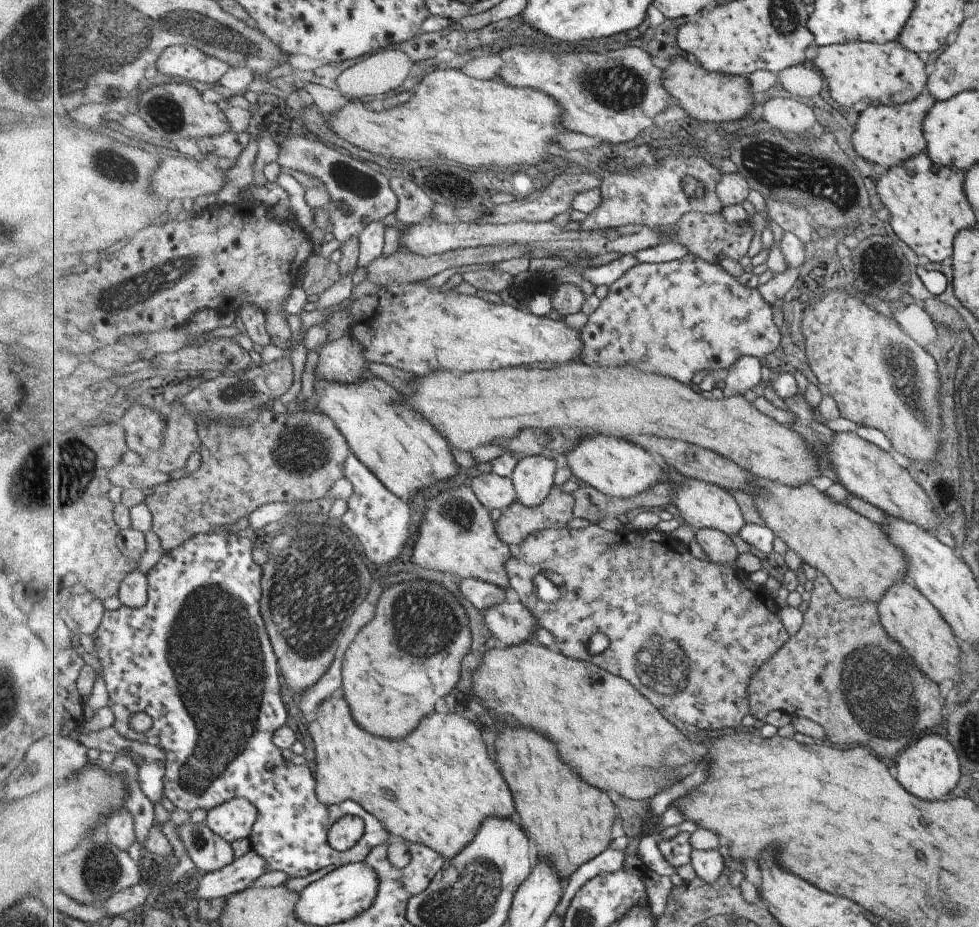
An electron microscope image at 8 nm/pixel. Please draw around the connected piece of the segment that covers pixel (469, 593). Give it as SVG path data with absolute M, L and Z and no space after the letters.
M464 579L459 588L474 606L484 612L508 600L508 592L504 587L480 579Z

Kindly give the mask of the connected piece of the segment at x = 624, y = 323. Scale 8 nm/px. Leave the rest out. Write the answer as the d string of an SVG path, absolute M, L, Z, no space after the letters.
M693 252L690 255L686 255L683 259L676 259L670 262L640 263L632 270L629 270L617 283L609 287L609 290L608 296L601 301L600 306L589 316L588 323L582 328L583 341L586 343L587 350L583 357L579 358L578 364L584 363L595 369L606 369L609 371L611 369L616 370L617 368L634 367L636 370L644 371L645 373L672 377L687 385L692 385L692 380L694 380L697 372L702 372L702 370L712 372L714 370L722 370L722 368L730 370L736 362L746 356L757 356L764 359L764 356L768 356L772 352L776 353L783 342L783 330L778 328L772 306L764 300L764 296L757 289L752 289L752 300L750 300L750 288L744 286L737 277L734 278L722 264L712 262L700 255L695 255Z

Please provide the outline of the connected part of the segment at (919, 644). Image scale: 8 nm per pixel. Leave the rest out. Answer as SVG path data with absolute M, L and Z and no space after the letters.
M911 582L894 583L876 604L888 636L904 647L920 672L937 685L946 678L955 684L962 680L957 636L939 610Z

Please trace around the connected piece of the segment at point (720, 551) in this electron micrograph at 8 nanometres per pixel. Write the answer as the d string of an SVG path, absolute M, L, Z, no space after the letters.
M715 528L699 529L696 534L699 544L708 554L710 561L718 564L735 566L740 550L736 548L731 535Z

